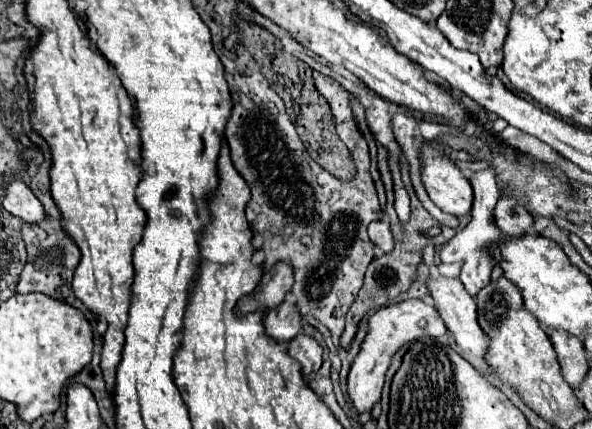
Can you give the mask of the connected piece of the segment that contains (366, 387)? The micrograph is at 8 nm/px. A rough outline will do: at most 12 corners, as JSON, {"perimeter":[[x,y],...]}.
{"perimeter":[[407,299],[375,311],[349,371],[359,413],[381,397],[389,359],[445,335],[435,307]]}

